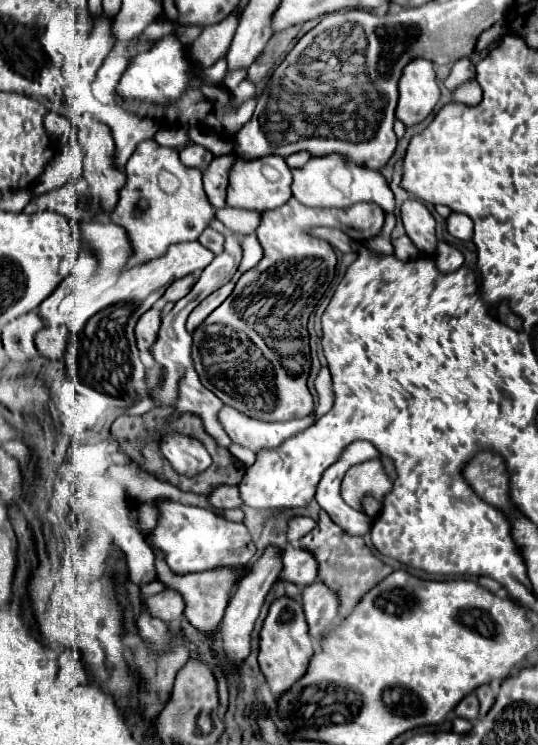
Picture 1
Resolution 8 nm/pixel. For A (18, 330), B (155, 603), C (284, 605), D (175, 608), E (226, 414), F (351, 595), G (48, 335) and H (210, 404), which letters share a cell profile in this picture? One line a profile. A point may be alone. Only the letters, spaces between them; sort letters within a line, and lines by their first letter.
A
B D
C
E
F
G
H

